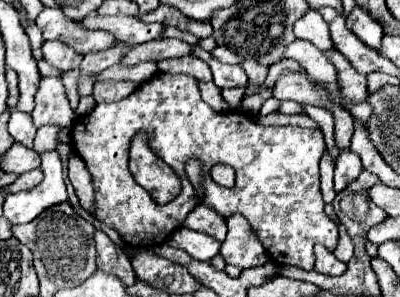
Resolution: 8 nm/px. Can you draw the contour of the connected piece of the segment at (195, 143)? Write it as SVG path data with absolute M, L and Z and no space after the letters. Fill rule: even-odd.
M161 72L159 78L141 84L131 96L111 104L97 104L93 112L77 118L71 130L71 142L75 154L81 156L93 176L95 216L117 230L129 246L145 248L163 244L183 224L191 208L197 206L195 190L185 176L183 164L189 158L199 158L205 162L205 202L225 218L235 212L243 214L255 228L273 264L313 270L315 244L323 244L331 252L337 248L337 224L325 216L325 202L319 190L319 160L325 150L321 130L263 126L243 110L215 112L203 102L197 80L191 76ZM139 130L159 134L159 138L153 138L153 152L169 164L181 180L179 196L165 206L157 204L149 192L133 180L127 168L129 142ZM215 164L235 168L237 178L233 188L213 182L209 172Z

